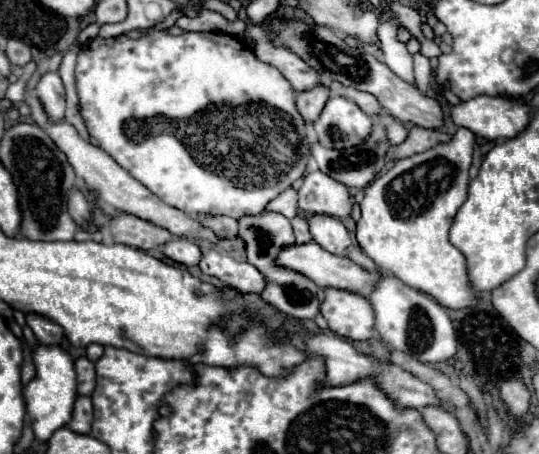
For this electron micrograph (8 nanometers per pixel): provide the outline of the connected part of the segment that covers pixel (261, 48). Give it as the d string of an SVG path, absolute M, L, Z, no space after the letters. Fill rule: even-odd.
M256 24L246 28L246 36L252 38L254 36L254 54L258 56L258 60L274 64L274 68L278 68L282 72L282 76L290 82L290 86L296 92L302 90L310 90L316 84L320 84L320 76L302 60L298 60L298 56L294 56L292 52L286 52L286 48L278 48L270 42L270 38L266 36L266 26Z

